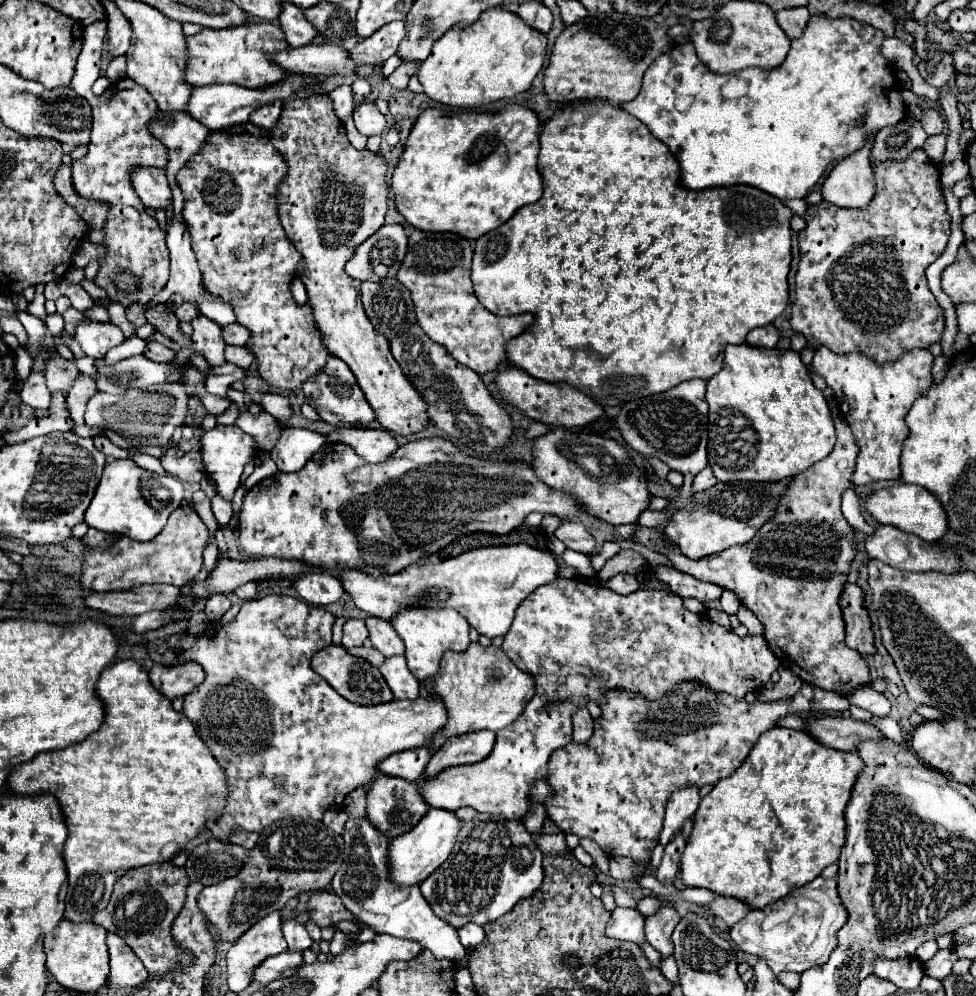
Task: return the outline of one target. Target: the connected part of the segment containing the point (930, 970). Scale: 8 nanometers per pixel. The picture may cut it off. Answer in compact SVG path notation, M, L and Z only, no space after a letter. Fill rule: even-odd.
M940 950L940 954L934 960L924 964L924 972L930 976L948 976L950 968L952 968L952 962L948 960L946 950Z

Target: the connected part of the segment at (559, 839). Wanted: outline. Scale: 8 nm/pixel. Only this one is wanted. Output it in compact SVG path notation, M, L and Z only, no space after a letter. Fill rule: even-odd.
M554 834L554 836L534 836L538 848L542 850L542 854L552 854L552 856L562 856L566 852L570 852L564 844L564 834Z

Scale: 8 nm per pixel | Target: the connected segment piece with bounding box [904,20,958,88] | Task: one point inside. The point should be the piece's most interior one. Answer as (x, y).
(932, 44)

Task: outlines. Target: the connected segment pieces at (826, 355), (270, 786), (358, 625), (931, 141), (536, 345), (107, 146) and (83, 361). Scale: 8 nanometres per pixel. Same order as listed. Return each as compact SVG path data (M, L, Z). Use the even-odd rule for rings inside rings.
M824 346L816 350L814 360L812 360L812 370L824 376L826 384L834 390L840 410L856 438L856 444L860 446L860 454L856 458L856 470L852 474L852 482L856 486L864 486L878 480L900 478L900 452L902 452L902 442L908 436L908 426L904 418L910 412L914 400L932 386L932 362L934 362L934 356L930 354L930 350L922 350L922 348L920 350L916 348L914 352L906 352L906 356L894 362L886 362L886 364L874 364L874 360L866 358L866 354L862 352L850 352L848 356L838 356Z
M274 594L244 602L232 622L210 622L198 636L184 632L182 636L176 634L148 644L148 654L156 664L178 666L182 662L198 662L206 672L206 680L184 696L182 712L196 726L198 736L210 748L228 778L222 816L206 824L218 840L226 840L234 828L262 832L286 816L322 820L326 810L342 810L344 798L352 790L374 780L376 764L382 758L426 746L446 724L446 708L436 696L420 696L412 702L392 700L378 706L356 706L332 690L330 684L310 668L312 656L332 644L332 624L334 614L328 610L292 596Z
M346 620L344 636L342 636L342 646L346 646L346 648L362 646L366 638L368 638L368 632L366 632L364 620Z
M944 134L932 136L932 138L928 136L922 148L924 148L924 152L928 154L928 158L930 158L932 162L940 162L942 156L944 156L944 152L946 152L946 136L944 136Z
M592 100L578 104L578 108L556 110L556 114L542 126L540 132L540 154L538 172L544 182L544 194L538 202L522 206L506 224L484 234L476 240L474 260L472 260L472 284L478 302L493 314L512 316L532 312L532 326L506 344L506 356L510 366L522 368L526 374L544 382L566 382L578 390L602 398L602 406L618 406L642 396L652 396L678 386L684 380L702 378L718 374L724 364L724 348L728 344L744 344L746 334L752 328L770 324L780 316L788 304L788 270L790 270L790 216L794 214L778 198L752 188L752 186L732 186L732 188L710 188L692 192L680 186L678 162L662 144L656 140L648 128L624 112L620 106L612 106L606 100Z
M94 22L83 31L83 48L76 64L76 74L72 78L72 90L86 98L92 106L94 126L92 126L92 142L88 146L88 154L80 160L72 162L72 186L78 196L94 202L104 202L110 206L110 212L104 222L104 240L106 256L100 262L100 270L94 278L94 284L106 290L110 304L122 304L128 308L130 304L146 304L154 294L158 294L168 280L168 248L164 240L164 230L158 222L144 212L144 204L138 200L132 184L130 170L136 166L158 166L166 168L166 148L152 138L148 130L148 122L156 118L158 106L146 88L136 82L124 78L106 88L104 94L94 96L92 84L100 77L101 50L107 35L106 22ZM128 270L140 278L140 290L136 294L120 294L114 286L114 278L118 272Z
M74 356L74 364L76 364L76 368L78 368L80 372L88 374L90 378L96 378L96 368L94 368L94 360L92 360L92 358L88 358L88 356L76 358L76 356Z

